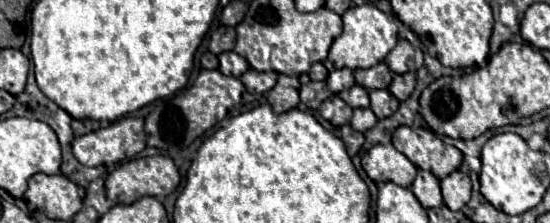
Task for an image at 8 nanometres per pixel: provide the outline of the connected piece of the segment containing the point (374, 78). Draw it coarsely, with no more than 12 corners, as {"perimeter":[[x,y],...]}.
{"perimeter":[[384,62],[354,70],[366,90],[388,88],[392,72]]}

